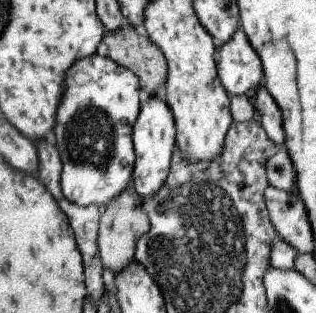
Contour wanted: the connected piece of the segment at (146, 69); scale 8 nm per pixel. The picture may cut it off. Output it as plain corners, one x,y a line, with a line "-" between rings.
123,22
123,26
117,32
107,30
102,41
107,45
109,58
115,60
117,64
125,66
137,76
143,100
162,94
164,82
167,78
167,61
165,60
165,55
149,38
139,34
136,27
131,26
129,22

